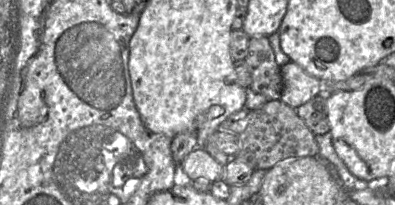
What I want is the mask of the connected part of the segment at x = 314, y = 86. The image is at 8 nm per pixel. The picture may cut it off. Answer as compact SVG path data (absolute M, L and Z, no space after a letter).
M293 62L281 67L283 90L280 100L291 108L298 108L316 97L321 81Z

